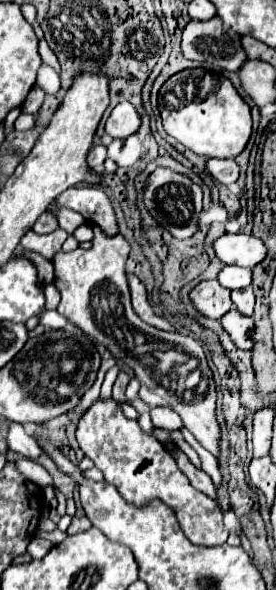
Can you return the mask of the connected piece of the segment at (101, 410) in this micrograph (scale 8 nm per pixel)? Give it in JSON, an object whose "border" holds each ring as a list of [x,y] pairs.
{"border":[[[98,400],[96,404],[92,404],[78,422],[76,440],[82,452],[94,462],[94,466],[102,470],[104,480],[116,486],[124,500],[134,506],[144,506],[152,500],[164,502],[174,510],[184,536],[192,544],[220,546],[226,542],[228,530],[222,522],[222,510],[218,502],[192,488],[170,452],[154,436],[144,434],[136,420],[126,418],[116,400]]]}

